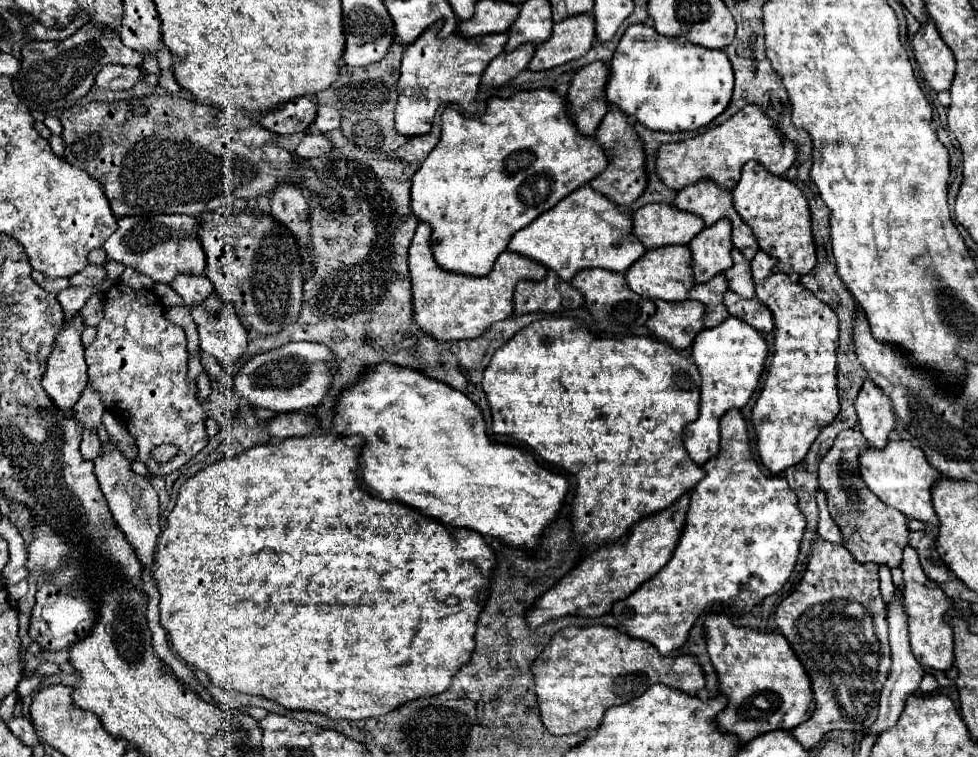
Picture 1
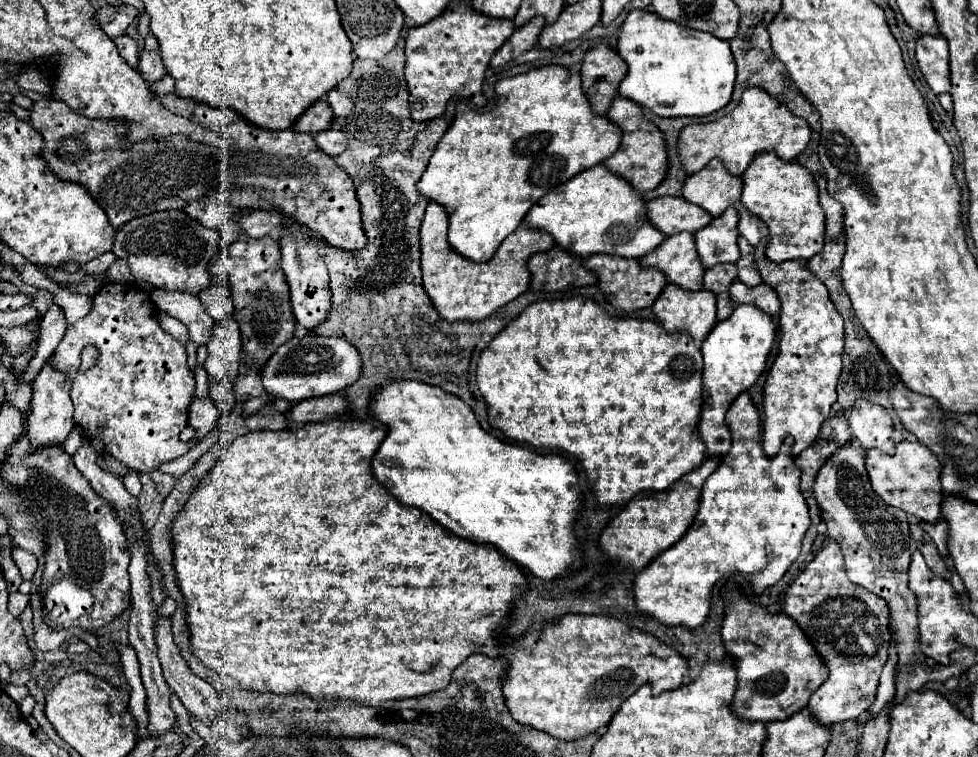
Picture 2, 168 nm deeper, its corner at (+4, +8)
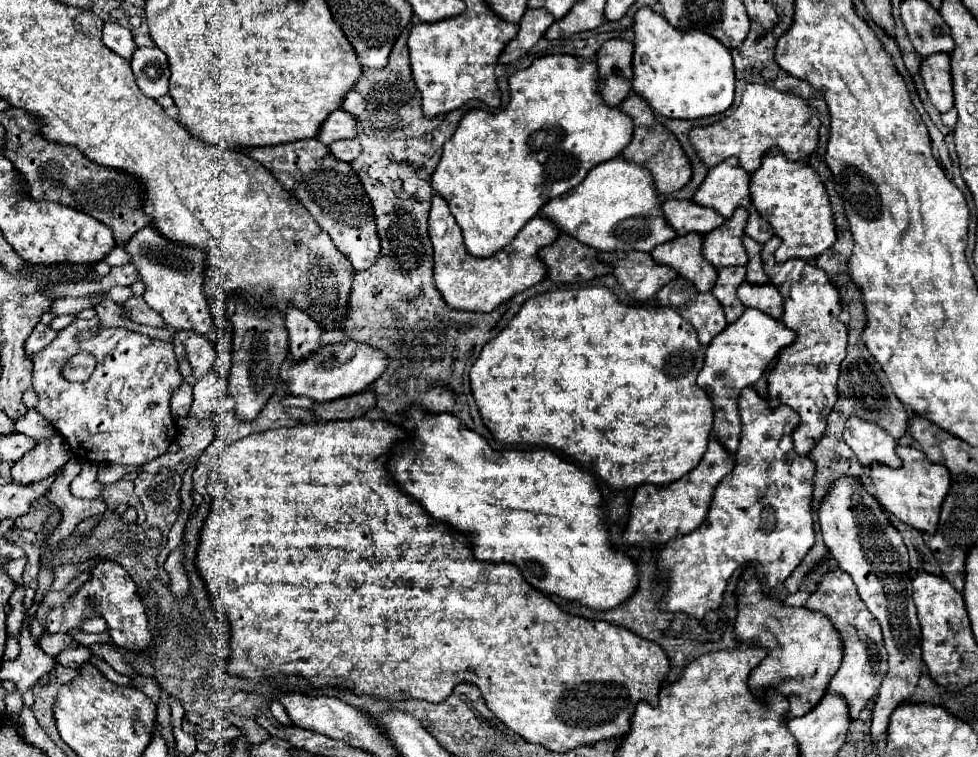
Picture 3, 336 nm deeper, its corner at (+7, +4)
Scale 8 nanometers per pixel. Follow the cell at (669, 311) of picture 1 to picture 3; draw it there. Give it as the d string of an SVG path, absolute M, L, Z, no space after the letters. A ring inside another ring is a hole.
M674 279L658 295L658 307L672 307L684 321L688 321L700 339L700 345L708 345L728 323L724 319L722 305L712 293L700 293L690 281Z

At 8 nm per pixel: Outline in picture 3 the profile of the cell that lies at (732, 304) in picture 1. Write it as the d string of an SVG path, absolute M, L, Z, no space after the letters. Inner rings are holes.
M744 281L738 287L738 299L746 307L760 309L760 311L772 315L774 319L780 319L782 317L782 297L780 297L778 289L772 283L752 285L752 283L746 283Z

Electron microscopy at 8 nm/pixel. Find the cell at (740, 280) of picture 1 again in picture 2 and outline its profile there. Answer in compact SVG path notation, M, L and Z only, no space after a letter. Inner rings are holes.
M739 237L739 247L741 247L741 259L737 261L737 267L739 267L739 281L743 281L745 285L749 287L755 287L759 285L763 279L757 271L757 265L753 261L753 251L755 247L747 243L745 237Z

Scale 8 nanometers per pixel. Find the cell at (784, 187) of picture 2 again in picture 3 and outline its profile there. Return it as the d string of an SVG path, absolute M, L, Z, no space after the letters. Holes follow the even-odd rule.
M764 155L758 171L750 175L750 199L756 211L772 225L774 235L780 237L780 247L774 253L778 263L788 259L812 259L830 249L836 241L834 217L830 199L818 173L802 161L786 161L784 155Z

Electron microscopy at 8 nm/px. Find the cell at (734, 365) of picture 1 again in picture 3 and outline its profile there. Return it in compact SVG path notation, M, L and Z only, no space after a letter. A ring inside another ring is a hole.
M744 309L744 313L730 323L722 333L718 333L704 357L704 367L698 373L698 387L708 391L708 397L714 405L714 427L712 435L724 445L728 453L736 453L740 439L740 415L738 415L738 395L744 387L754 385L768 363L778 355L782 347L788 347L794 341L794 331L784 327L782 321L772 319L770 315L758 309Z

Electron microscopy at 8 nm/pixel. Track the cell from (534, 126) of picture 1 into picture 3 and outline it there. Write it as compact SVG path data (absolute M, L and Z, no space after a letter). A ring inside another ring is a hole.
M546 55L528 69L514 73L508 87L510 103L502 111L484 113L482 109L472 109L462 117L452 139L444 143L436 171L430 175L432 189L450 205L462 229L464 247L474 257L492 257L502 251L548 199L576 187L592 167L614 159L632 139L632 119L618 107L608 107L598 93L594 61L578 61L572 55Z

